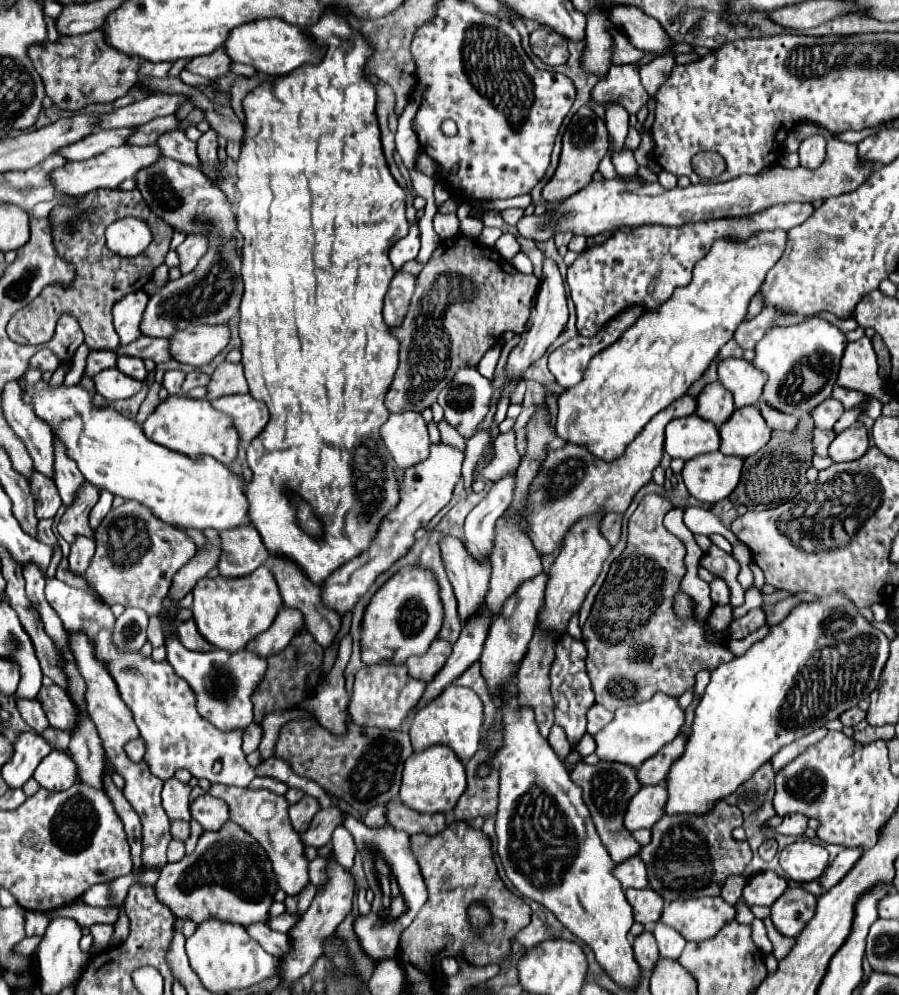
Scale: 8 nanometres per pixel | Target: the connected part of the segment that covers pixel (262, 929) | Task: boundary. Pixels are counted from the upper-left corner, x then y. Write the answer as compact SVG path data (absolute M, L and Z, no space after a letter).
M255 923L249 929L249 935L265 949L269 951L271 955L275 957L285 957L289 953L289 947L291 947L291 939L287 933L279 933L279 931L273 931L269 929L265 923Z

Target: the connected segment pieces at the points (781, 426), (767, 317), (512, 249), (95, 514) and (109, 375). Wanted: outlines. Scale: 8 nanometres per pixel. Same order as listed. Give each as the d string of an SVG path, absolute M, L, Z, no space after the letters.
M761 403L761 415L765 417L765 421L771 429L779 429L779 431L795 431L797 423L799 423L797 415L781 413L781 411L765 405L765 403Z
M763 307L763 311L761 311L757 317L749 319L749 321L743 321L743 323L739 325L739 329L735 331L735 341L737 341L737 345L739 345L741 349L753 349L755 343L765 337L765 333L775 325L775 321L777 321L779 317L781 317L781 315L777 315L777 313L773 311L773 307Z
M503 233L503 235L497 239L495 249L499 251L499 255L501 255L501 257L511 259L511 257L519 251L519 243L517 243L515 235L511 235L511 233Z
M101 491L101 497L99 497L97 505L95 505L95 507L91 509L91 513L89 513L89 523L91 523L93 529L97 529L99 523L103 521L103 517L109 513L111 503L113 503L113 493L109 493L109 491Z
M117 367L105 369L93 377L95 389L99 395L103 395L109 403L133 397L135 393L141 391L143 381L137 381L125 373L121 373Z

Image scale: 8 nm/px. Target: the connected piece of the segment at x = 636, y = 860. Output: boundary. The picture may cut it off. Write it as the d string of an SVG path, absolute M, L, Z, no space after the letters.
M631 857L623 863L619 863L615 869L615 877L621 881L623 889L629 889L629 887L643 889L649 885L645 863L641 863L641 857Z

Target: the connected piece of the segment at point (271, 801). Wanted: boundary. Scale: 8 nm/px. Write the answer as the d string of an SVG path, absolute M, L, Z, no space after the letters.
M213 783L207 791L213 797L221 797L229 805L229 819L233 819L237 825L241 825L245 831L249 831L257 843L267 851L273 871L277 875L279 887L287 895L297 895L307 883L309 883L309 873L307 873L307 859L303 853L303 843L297 837L297 833L291 827L287 807L289 803L285 797L275 795L267 789L249 789L249 787L225 787L219 783Z

